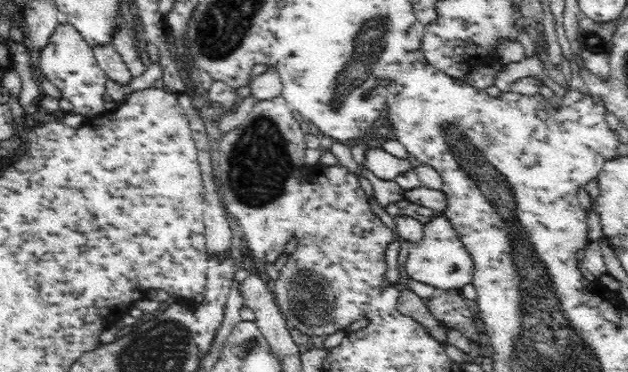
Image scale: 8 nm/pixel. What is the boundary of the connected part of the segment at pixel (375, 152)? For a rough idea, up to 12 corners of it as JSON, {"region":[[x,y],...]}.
{"region":[[367,147],[365,166],[381,180],[393,180],[414,166],[383,147]]}

